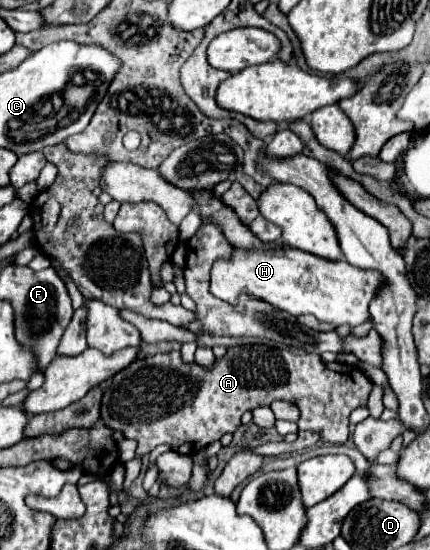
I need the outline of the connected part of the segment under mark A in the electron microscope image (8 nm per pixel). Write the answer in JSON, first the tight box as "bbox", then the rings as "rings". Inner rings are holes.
{"bbox":[102,345,372,457],"rings":[[[242,345],[228,349],[224,359],[216,359],[212,369],[204,369],[196,363],[186,365],[180,353],[158,353],[154,357],[140,359],[130,367],[122,369],[114,375],[112,385],[106,389],[102,399],[102,419],[114,431],[124,431],[126,439],[136,439],[136,453],[142,457],[150,453],[156,445],[168,443],[172,451],[182,455],[194,455],[204,449],[212,441],[220,439],[224,433],[234,433],[240,425],[240,419],[246,409],[270,405],[272,401],[292,401],[300,409],[300,429],[316,431],[328,443],[346,443],[348,431],[348,415],[356,407],[368,405],[368,397],[372,391],[370,379],[360,367],[352,367],[346,363],[324,363],[318,355],[294,355],[290,351],[280,351],[266,345]]]}

